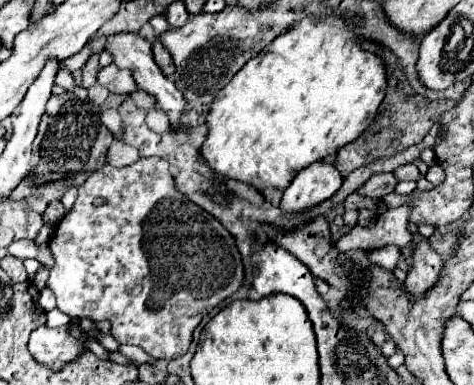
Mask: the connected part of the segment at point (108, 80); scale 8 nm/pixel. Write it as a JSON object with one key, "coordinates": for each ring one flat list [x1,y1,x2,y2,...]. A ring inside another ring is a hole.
{"coordinates":[[113,63,97,73,97,83,117,95,131,95,139,89,137,83,133,81,133,75,127,69,119,69]]}

